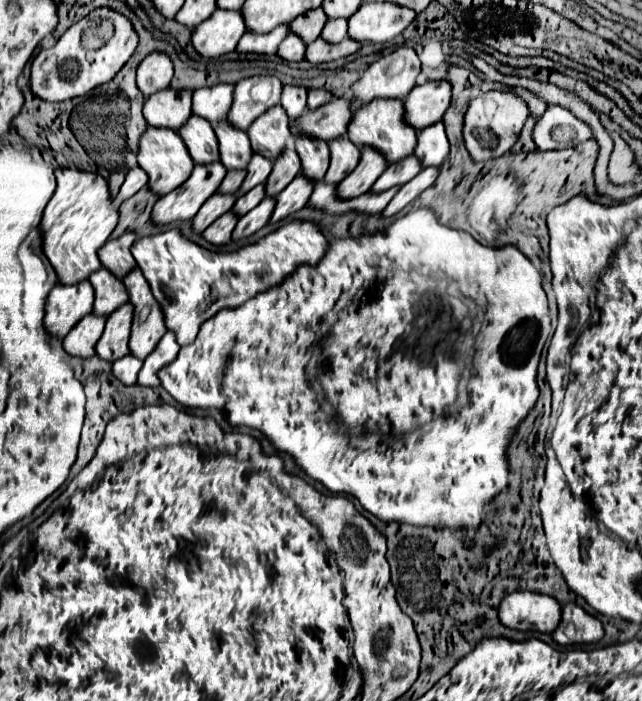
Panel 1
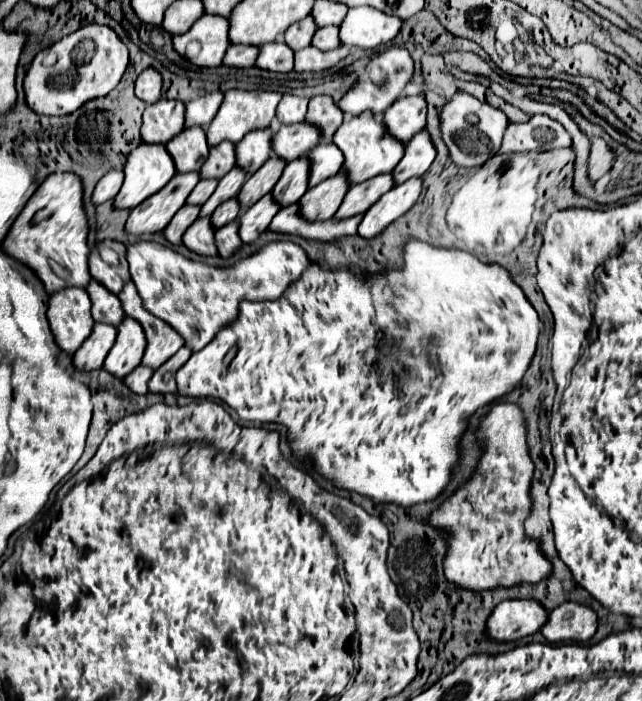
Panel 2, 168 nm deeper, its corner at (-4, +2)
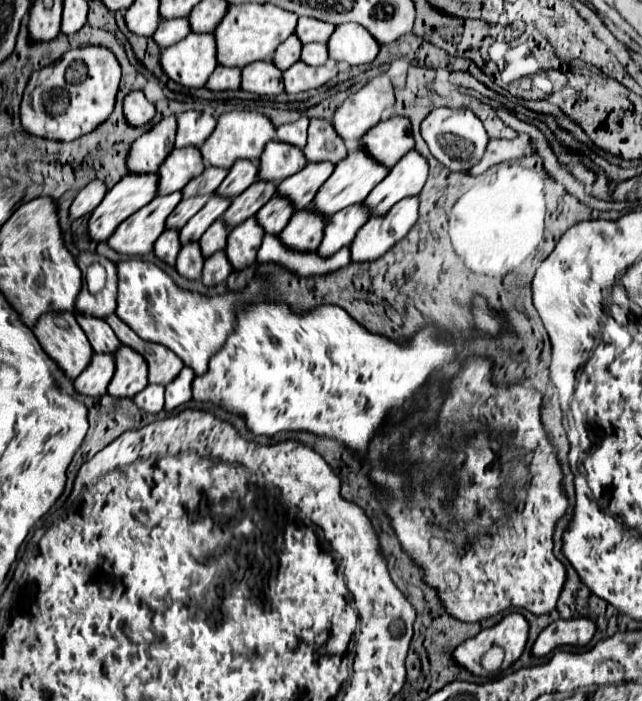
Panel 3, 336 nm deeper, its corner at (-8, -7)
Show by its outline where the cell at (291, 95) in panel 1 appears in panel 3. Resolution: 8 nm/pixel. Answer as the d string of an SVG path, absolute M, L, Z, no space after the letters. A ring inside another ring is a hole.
M301 117L293 123L285 123L281 127L277 127L277 133L275 133L275 139L277 141L287 141L291 145L297 145L297 147L305 147L305 141L307 141L307 127L309 127L309 119L307 117Z

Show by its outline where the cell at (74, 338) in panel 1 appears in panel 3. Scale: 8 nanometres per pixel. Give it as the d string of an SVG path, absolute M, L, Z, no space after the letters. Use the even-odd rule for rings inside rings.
M95 353L91 363L75 379L75 389L85 395L103 395L115 371L115 359L109 353Z

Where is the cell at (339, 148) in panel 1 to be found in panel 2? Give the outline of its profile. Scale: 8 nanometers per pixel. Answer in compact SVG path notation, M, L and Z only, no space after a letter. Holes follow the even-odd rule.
M319 142L319 146L315 146L307 158L311 158L309 188L317 186L325 178L335 176L343 166L343 154L333 142Z

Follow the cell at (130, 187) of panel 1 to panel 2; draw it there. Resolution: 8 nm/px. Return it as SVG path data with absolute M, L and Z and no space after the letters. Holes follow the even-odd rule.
M109 170L103 178L97 180L97 184L93 188L93 194L91 194L93 204L101 204L101 202L111 200L119 192L121 184L123 184L123 172Z

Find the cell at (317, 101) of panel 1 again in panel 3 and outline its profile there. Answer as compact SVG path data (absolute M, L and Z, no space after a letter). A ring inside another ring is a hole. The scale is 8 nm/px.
M311 119L309 139L303 153L309 161L339 163L343 155L347 155L347 147L329 119Z

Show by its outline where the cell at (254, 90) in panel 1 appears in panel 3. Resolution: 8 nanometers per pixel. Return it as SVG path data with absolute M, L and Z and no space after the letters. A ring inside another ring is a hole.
M229 111L217 119L213 135L201 145L201 155L207 165L229 169L237 159L259 159L265 145L275 137L275 123L257 111Z

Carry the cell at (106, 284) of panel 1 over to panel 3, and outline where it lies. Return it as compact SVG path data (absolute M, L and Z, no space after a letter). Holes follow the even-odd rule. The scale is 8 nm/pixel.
M83 313L77 315L77 319L79 319L79 325L83 327L83 331L87 333L89 343L95 353L113 353L115 349L119 349L121 343L105 319L93 317L93 315L83 315Z

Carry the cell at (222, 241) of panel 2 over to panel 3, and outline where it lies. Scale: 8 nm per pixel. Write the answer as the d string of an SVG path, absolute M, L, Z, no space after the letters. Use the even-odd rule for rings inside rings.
M217 251L205 261L205 269L203 269L201 279L205 285L217 285L217 283L225 281L231 271L233 271L233 267L231 267L225 251Z

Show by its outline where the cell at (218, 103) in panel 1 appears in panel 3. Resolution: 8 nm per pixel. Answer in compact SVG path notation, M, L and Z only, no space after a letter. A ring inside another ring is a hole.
M185 111L177 117L177 139L175 147L199 147L215 129L217 119L203 111Z

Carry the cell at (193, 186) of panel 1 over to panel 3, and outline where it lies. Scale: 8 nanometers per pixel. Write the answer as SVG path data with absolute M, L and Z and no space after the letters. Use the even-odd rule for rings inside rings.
M181 191L155 197L115 229L113 237L109 237L109 245L123 255L145 255L153 251L153 243L165 231L167 217L181 199Z

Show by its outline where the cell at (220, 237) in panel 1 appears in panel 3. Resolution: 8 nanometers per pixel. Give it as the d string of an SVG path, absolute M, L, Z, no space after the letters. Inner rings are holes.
M191 241L181 247L179 257L177 257L177 265L175 265L181 275L185 275L187 279L199 279L203 265L205 265L205 257L199 249L199 243Z

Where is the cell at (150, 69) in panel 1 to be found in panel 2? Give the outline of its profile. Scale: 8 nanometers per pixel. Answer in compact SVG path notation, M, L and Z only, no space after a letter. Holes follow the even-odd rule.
M153 68L139 74L135 82L135 96L145 104L155 104L161 98L161 76Z

